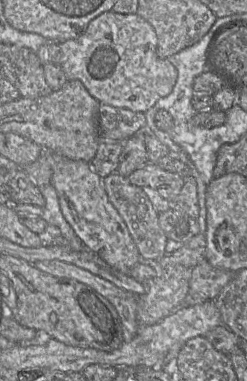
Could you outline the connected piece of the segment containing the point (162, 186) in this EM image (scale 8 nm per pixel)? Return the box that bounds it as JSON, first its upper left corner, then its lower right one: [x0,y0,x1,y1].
[127,163,184,202]

